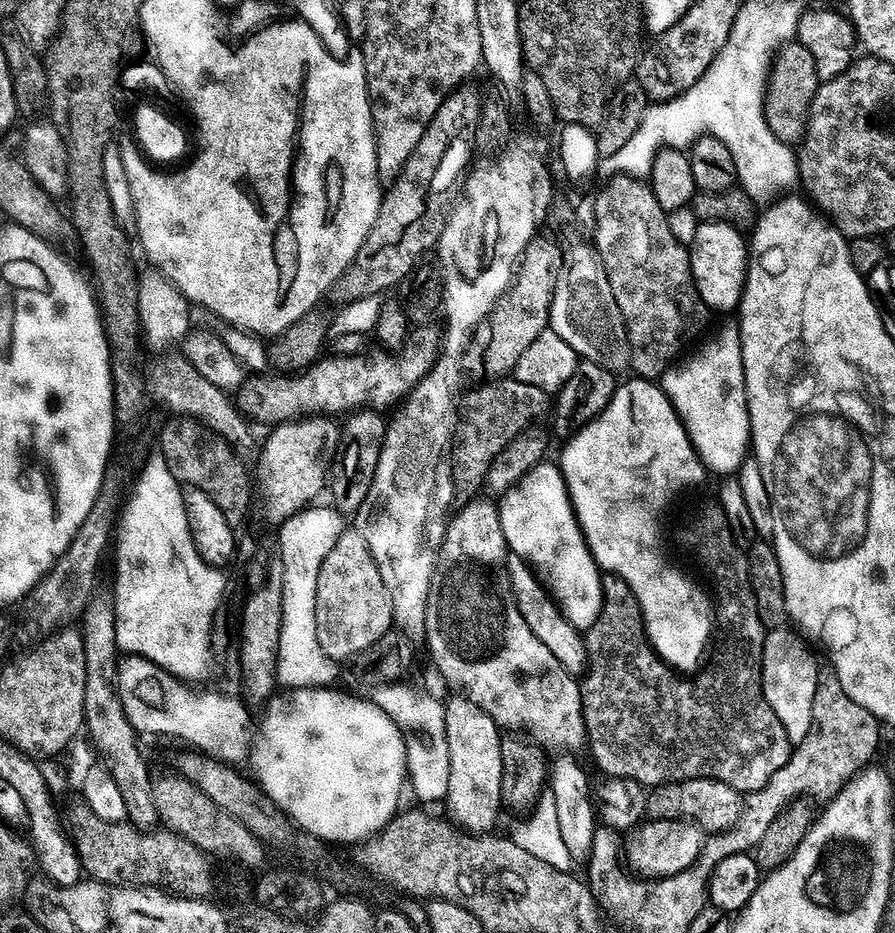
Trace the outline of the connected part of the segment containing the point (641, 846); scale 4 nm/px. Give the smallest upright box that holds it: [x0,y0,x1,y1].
[622,821,726,880]

